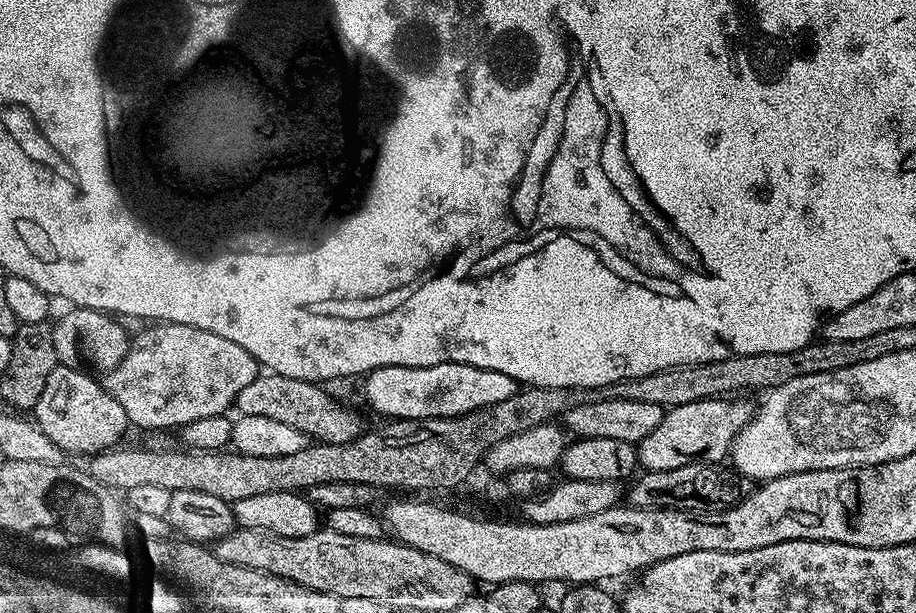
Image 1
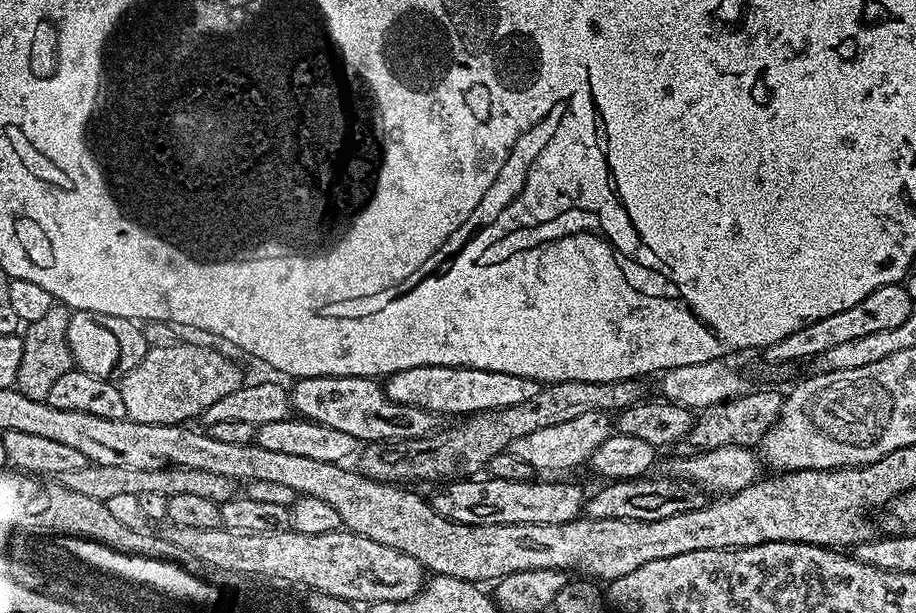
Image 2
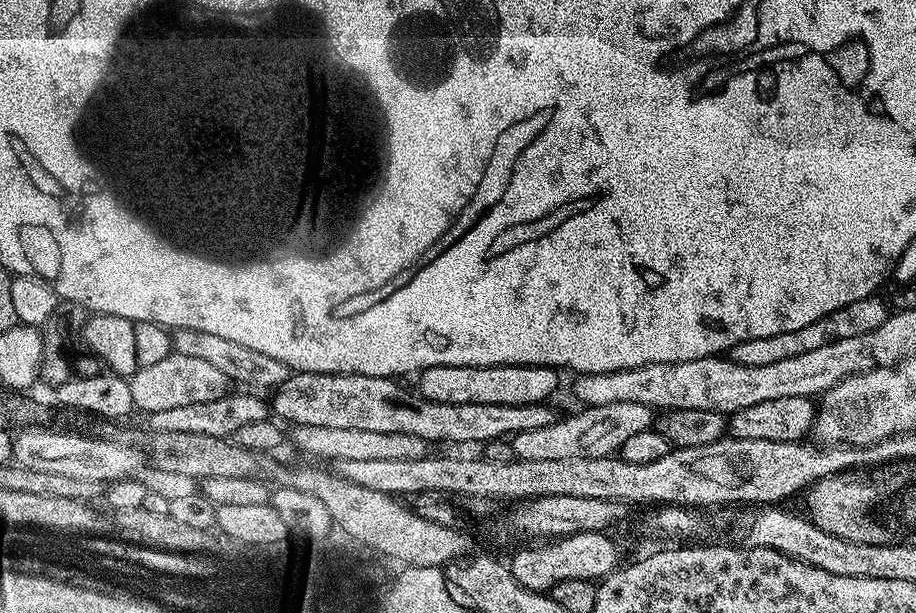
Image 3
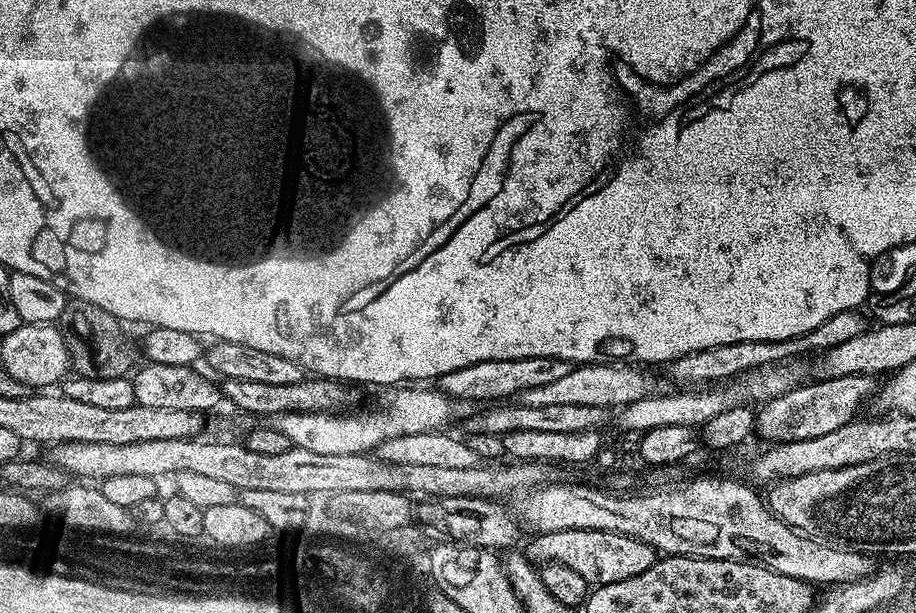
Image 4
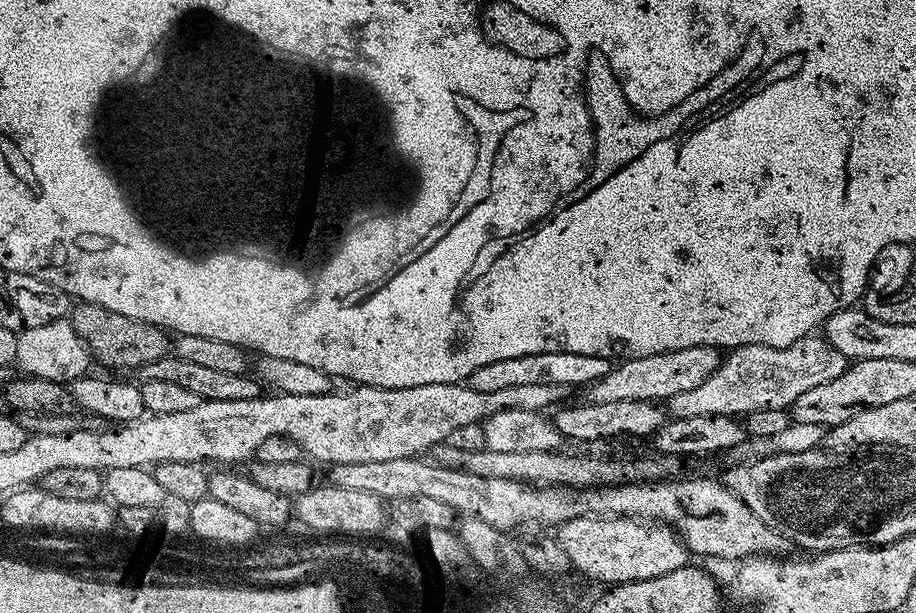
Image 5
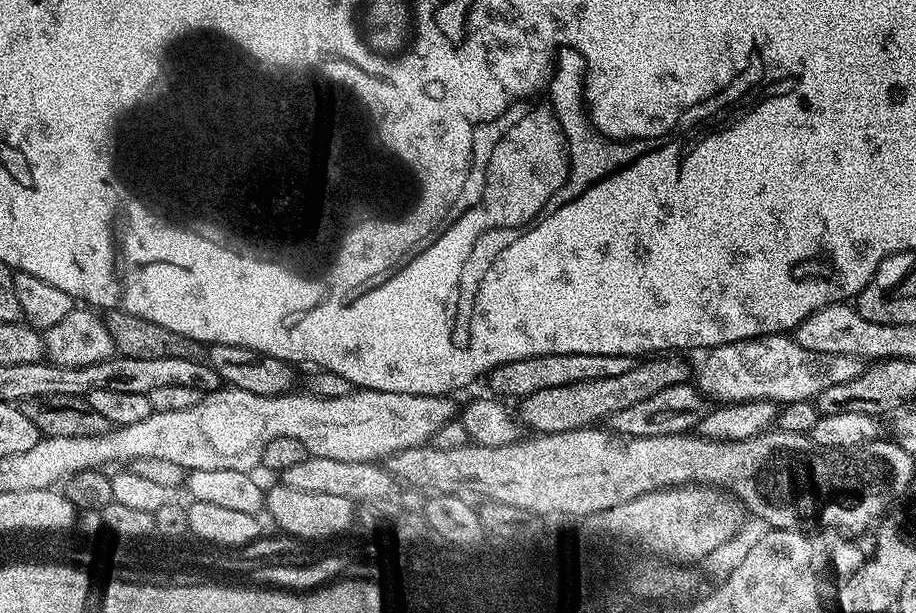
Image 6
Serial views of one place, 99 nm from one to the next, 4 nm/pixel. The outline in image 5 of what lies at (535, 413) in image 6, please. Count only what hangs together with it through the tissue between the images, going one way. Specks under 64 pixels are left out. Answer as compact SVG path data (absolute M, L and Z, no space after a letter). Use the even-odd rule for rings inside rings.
M690 346L686 350L670 350L662 354L646 354L646 358L621 359L602 378L587 389L587 403L594 402L667 402L674 394L696 389L714 370L722 359L721 349L710 346Z

